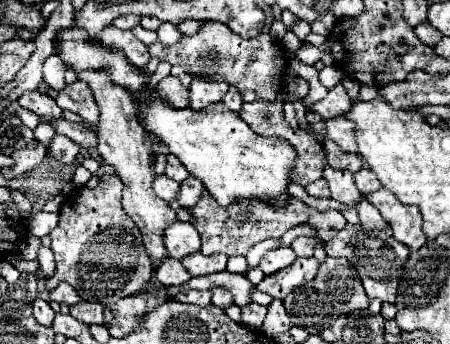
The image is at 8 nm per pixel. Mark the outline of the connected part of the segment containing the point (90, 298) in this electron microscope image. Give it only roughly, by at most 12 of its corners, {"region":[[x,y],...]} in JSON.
{"region":[[114,174],[78,186],[50,232],[52,292],[86,302],[146,290],[152,262]]}

